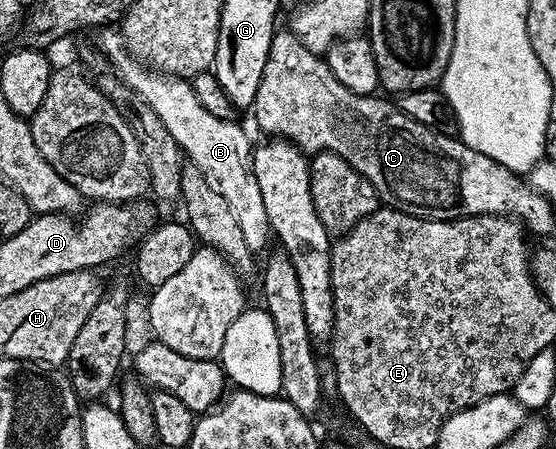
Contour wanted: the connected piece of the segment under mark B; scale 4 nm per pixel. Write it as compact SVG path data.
M106 28L101 34L102 50L114 61L112 66L117 75L160 116L164 128L168 128L185 157L200 168L204 180L208 180L208 184L212 184L212 188L216 188L216 192L224 196L224 201L232 208L236 221L240 223L240 233L243 234L250 251L255 256L261 255L261 250L272 242L272 235L268 212L264 212L264 199L260 197L260 184L256 184L254 146L249 136L237 126L237 121L220 120L220 116L212 116L212 112L207 112L200 100L196 100L187 79L160 74L139 62L126 49L117 29Z

